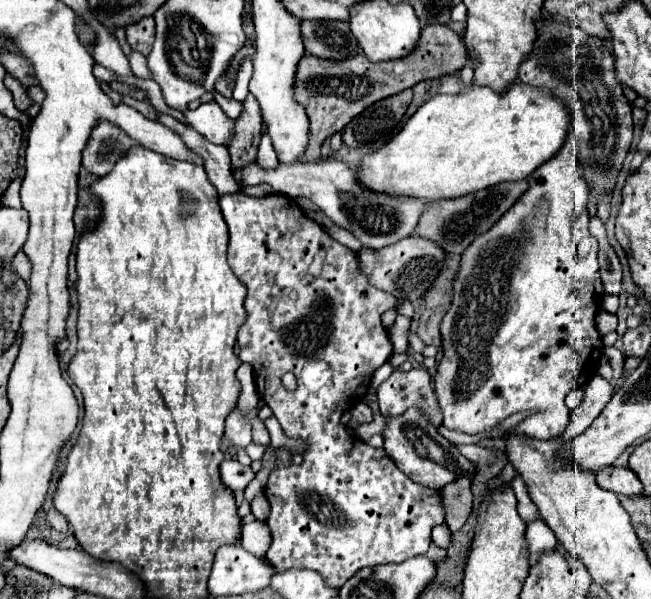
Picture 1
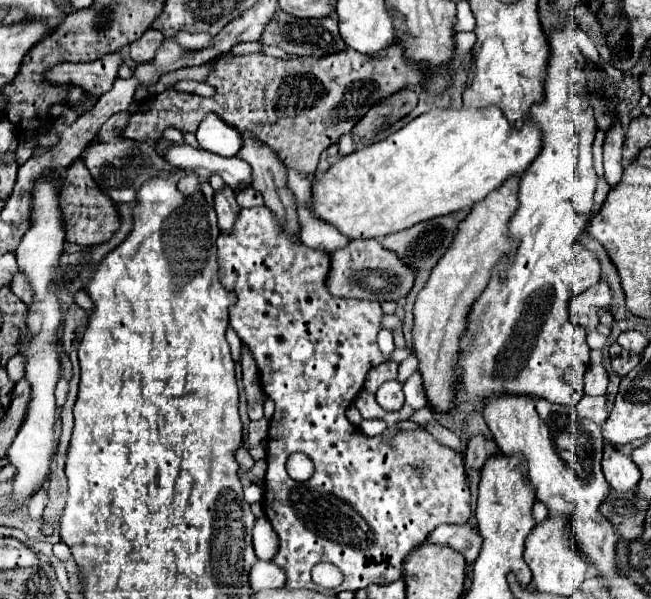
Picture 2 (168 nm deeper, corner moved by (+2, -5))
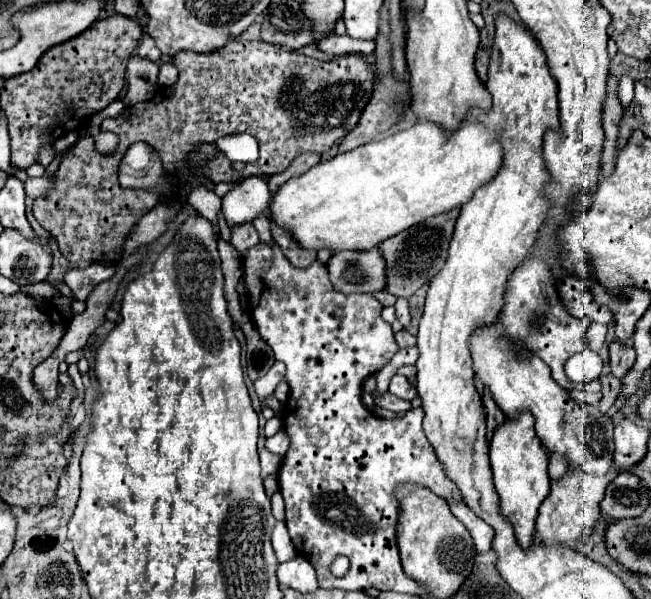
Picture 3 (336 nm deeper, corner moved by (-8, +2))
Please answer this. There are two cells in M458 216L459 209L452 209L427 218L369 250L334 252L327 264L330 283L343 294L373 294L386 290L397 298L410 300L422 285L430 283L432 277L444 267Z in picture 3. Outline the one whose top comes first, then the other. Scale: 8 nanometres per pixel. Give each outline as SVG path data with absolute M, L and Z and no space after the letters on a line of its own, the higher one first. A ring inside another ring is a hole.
M459 209L437 214L380 243L380 251L387 262L386 292L410 300L422 285L430 283L432 277L444 267L458 216Z
M379 246L369 250L342 250L336 251L328 260L329 280L336 291L343 294L377 293L387 286L387 262Z

